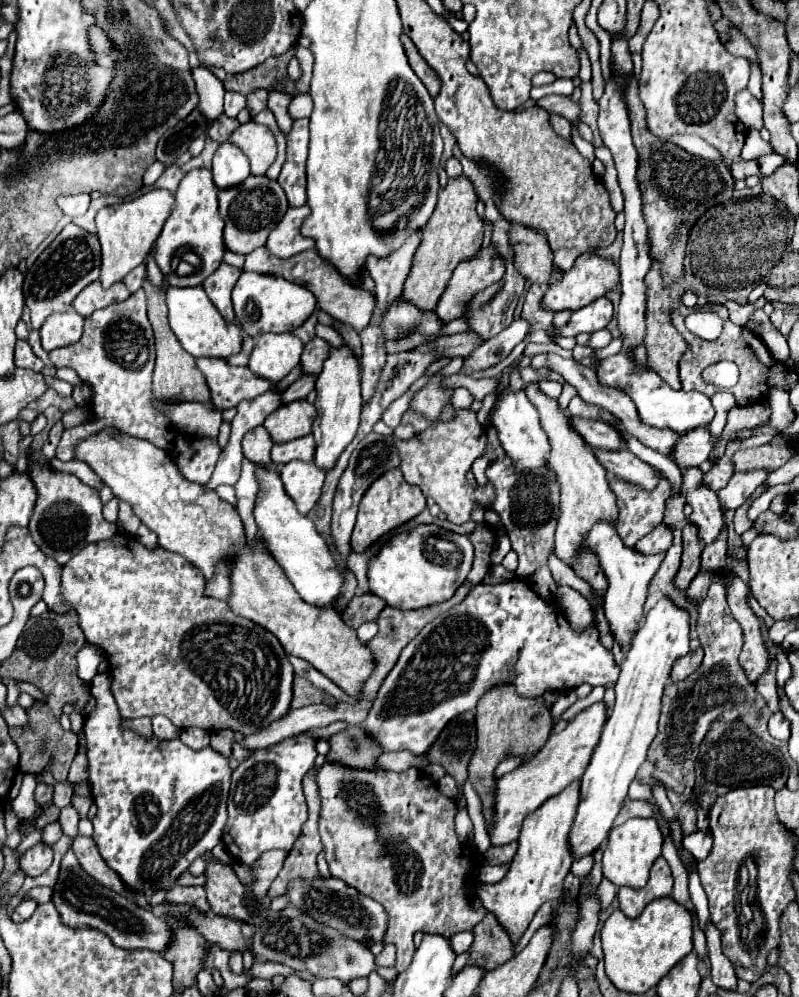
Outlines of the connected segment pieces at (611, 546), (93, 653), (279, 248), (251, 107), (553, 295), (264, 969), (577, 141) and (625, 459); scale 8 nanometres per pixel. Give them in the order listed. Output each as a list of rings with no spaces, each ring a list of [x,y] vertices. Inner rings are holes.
[[[596,521],[596,525],[586,535],[586,543],[598,555],[602,571],[606,573],[608,583],[610,583],[610,587],[604,595],[604,615],[610,621],[610,629],[616,635],[618,643],[622,647],[628,647],[632,637],[634,637],[634,631],[638,629],[640,619],[644,615],[642,609],[644,609],[644,601],[646,601],[646,595],[648,595],[650,579],[658,571],[666,551],[664,553],[654,553],[654,555],[636,553],[634,547],[626,547],[622,543],[614,521]]]
[[[86,643],[86,645],[76,653],[76,659],[78,659],[78,677],[80,677],[82,681],[88,681],[88,683],[90,683],[92,677],[96,675],[98,663],[104,659],[104,653],[102,653],[98,647]]]
[[[308,205],[302,207],[290,207],[284,215],[284,219],[276,225],[276,229],[272,229],[266,247],[270,249],[270,253],[274,253],[276,257],[292,257],[296,253],[314,249],[314,241],[308,237],[300,235],[300,225],[302,225],[302,217],[306,217],[310,213]]]
[[[254,89],[252,93],[248,93],[246,95],[246,109],[250,111],[250,115],[256,115],[262,109],[266,109],[266,99],[268,99],[266,89]]]
[[[584,253],[576,259],[576,265],[564,275],[562,281],[558,283],[550,283],[550,289],[544,297],[544,307],[550,311],[562,311],[562,309],[582,309],[586,305],[590,305],[592,301],[600,299],[602,295],[606,295],[608,291],[616,289],[620,285],[620,271],[618,265],[612,259],[604,259],[596,253]]]
[[[256,961],[254,965],[254,973],[250,977],[262,977],[262,979],[272,979],[274,975],[292,975],[292,973],[298,973],[298,971],[292,971],[290,967],[284,967],[280,963],[266,963],[266,961]]]
[[[574,127],[574,147],[578,149],[578,153],[580,155],[584,155],[584,159],[586,161],[594,161],[596,157],[594,157],[594,145],[592,143],[588,143],[588,141],[584,141],[584,139],[580,139],[580,135],[578,135],[578,131],[576,131],[576,127]]]
[[[618,449],[618,451],[596,451],[598,461],[604,465],[604,469],[632,485],[642,487],[644,491],[652,491],[660,483],[660,471],[642,459],[638,459],[632,451],[628,449]]]

